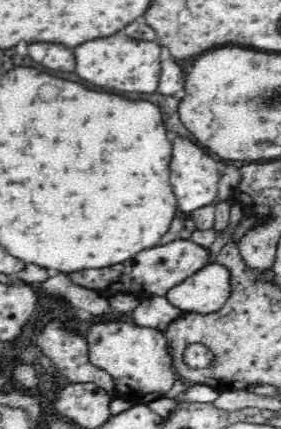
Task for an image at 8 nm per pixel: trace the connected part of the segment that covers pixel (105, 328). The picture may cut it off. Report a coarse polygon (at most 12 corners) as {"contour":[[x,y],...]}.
{"contour":[[125,322],[86,329],[90,363],[132,404],[177,375],[165,333]]}

